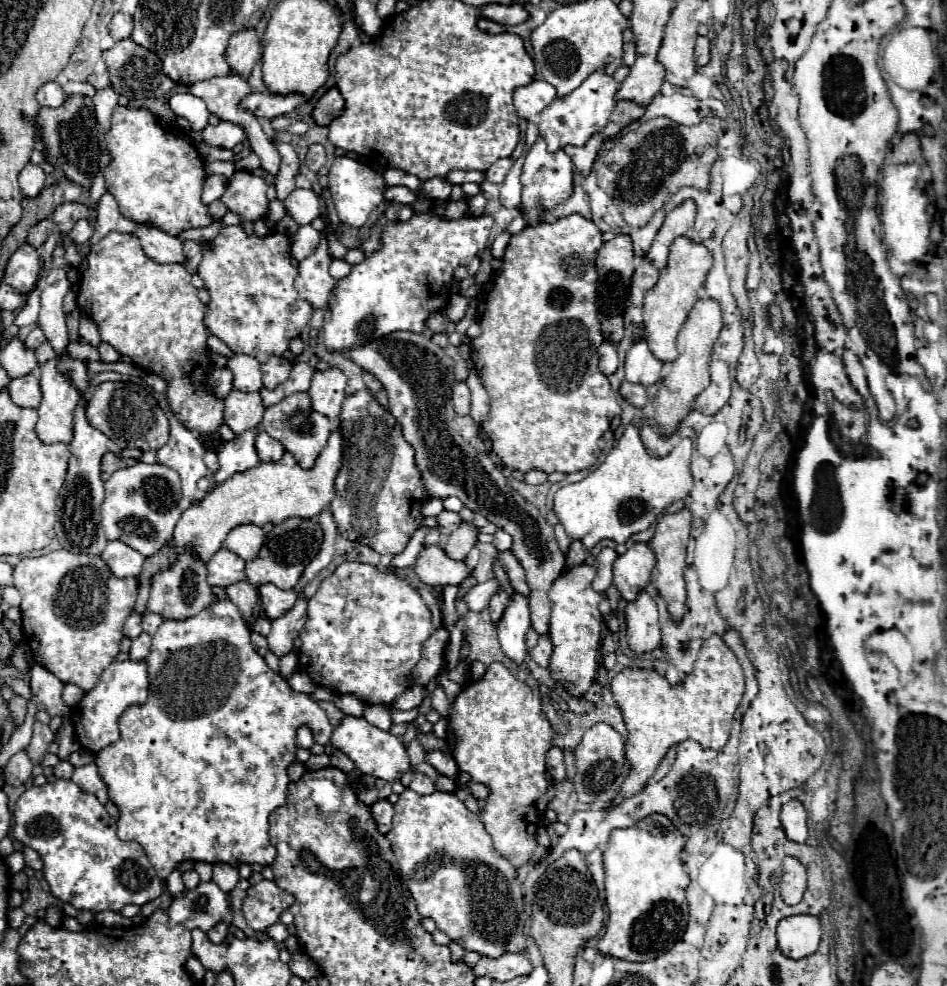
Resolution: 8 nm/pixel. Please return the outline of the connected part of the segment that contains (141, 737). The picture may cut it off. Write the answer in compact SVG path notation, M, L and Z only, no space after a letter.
M227 596L215 600L203 612L199 612L191 618L163 620L163 624L159 626L159 630L153 636L151 652L145 658L147 668L149 668L147 702L143 706L131 706L131 708L127 708L127 712L123 712L123 716L119 718L121 738L115 744L111 744L111 748L103 748L103 752L99 752L95 758L95 764L99 766L99 774L103 776L105 784L109 786L109 798L119 810L119 820L117 820L119 838L141 844L143 850L147 852L149 860L153 862L155 870L159 872L159 876L163 876L163 880L167 878L167 872L171 872L171 868L177 868L179 862L183 862L183 860L195 860L195 862L201 860L201 862L209 862L209 864L223 862L223 864L231 864L231 866L257 862L261 866L269 866L275 860L275 848L269 842L269 816L279 806L287 804L287 790L289 790L289 782L291 782L287 776L287 768L295 762L297 730L301 726L307 726L313 732L315 742L321 746L329 744L329 740L331 740L333 726L331 726L327 714L319 708L319 704L311 696L291 690L291 686L265 664L265 660L253 650L249 634L251 632L245 626L243 618L239 616L239 610Z

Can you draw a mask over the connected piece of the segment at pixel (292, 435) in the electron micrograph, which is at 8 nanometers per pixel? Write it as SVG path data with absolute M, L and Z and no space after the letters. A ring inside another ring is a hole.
M295 392L287 398L283 398L281 402L265 408L263 420L261 420L261 428L275 440L279 440L287 452L291 452L295 456L295 460L299 462L299 466L303 468L311 468L315 458L319 456L319 452L325 448L327 438L331 434L331 422L327 416L319 414L313 410L311 406L311 398L305 392Z

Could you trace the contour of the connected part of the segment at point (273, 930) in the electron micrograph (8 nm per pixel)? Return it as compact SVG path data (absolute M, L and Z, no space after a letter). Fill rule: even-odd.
M279 922L279 924L273 924L273 926L267 930L267 936L273 938L273 940L279 944L279 942L285 942L285 940L287 940L289 932L287 932L287 926Z

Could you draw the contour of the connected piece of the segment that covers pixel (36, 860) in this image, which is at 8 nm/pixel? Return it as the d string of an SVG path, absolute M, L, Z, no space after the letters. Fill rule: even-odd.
M23 848L23 856L25 856L25 864L29 868L33 868L33 870L41 870L43 868L43 862L41 862L41 858L39 858L39 854L35 850Z

